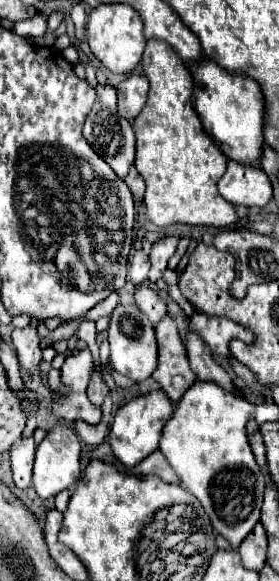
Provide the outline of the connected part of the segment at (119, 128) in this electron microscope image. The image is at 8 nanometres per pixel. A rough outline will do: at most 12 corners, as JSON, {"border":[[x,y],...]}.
{"border":[[97,85],[83,137],[125,179],[135,159],[131,123],[117,91]]}

